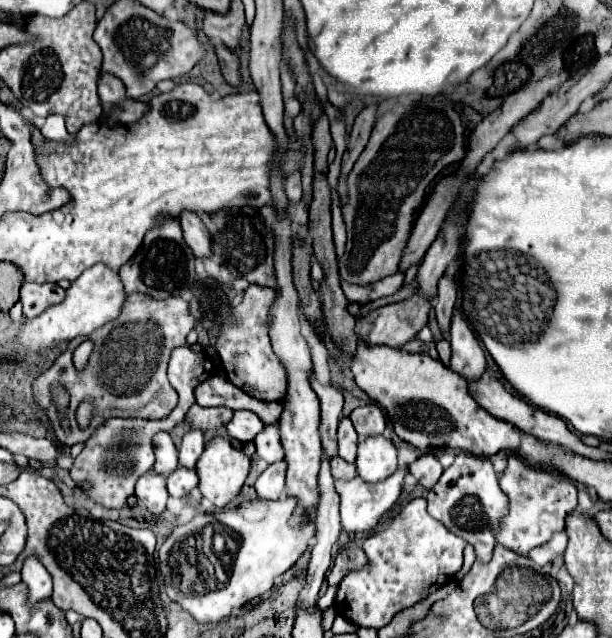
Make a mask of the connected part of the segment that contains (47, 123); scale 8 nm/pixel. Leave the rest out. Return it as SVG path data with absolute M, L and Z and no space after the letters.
M60 114L48 116L45 121L41 123L39 131L43 133L45 139L51 139L51 141L57 141L57 143L63 143L63 145L71 145L71 143L75 141L75 137L67 133L65 119Z

